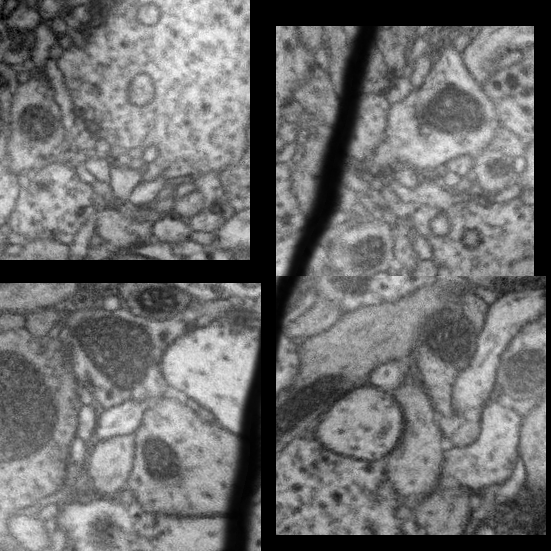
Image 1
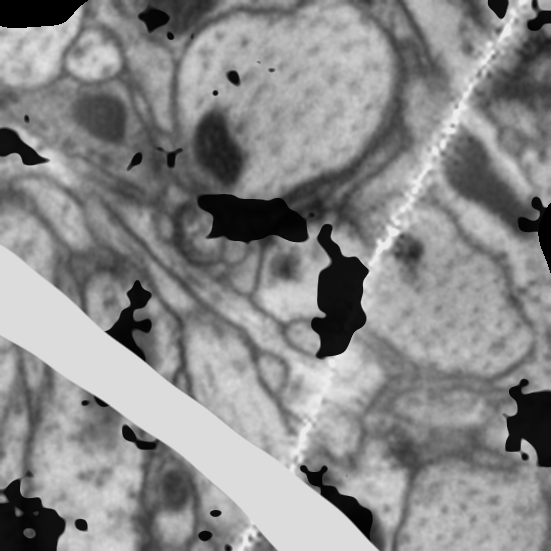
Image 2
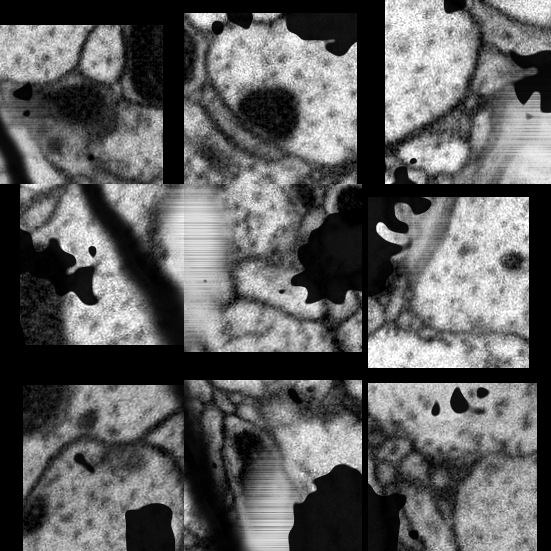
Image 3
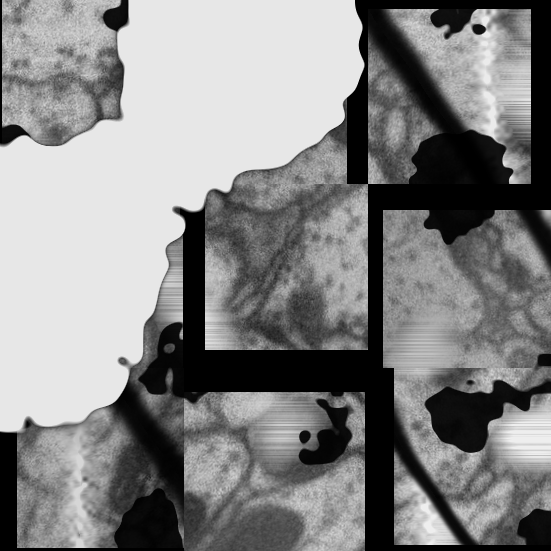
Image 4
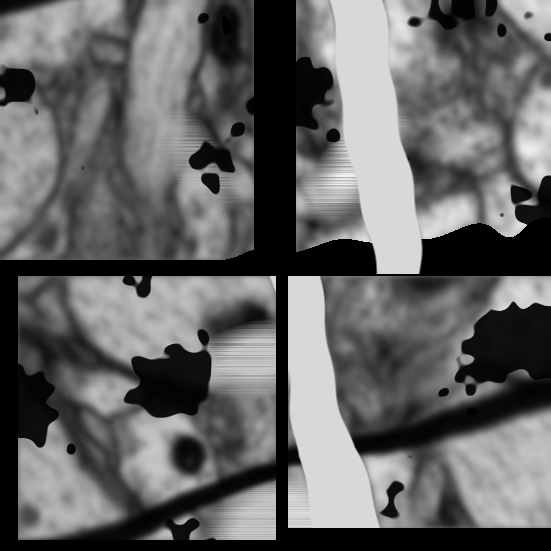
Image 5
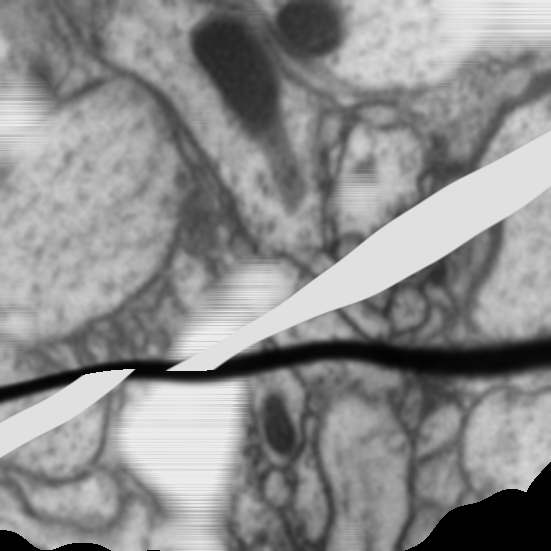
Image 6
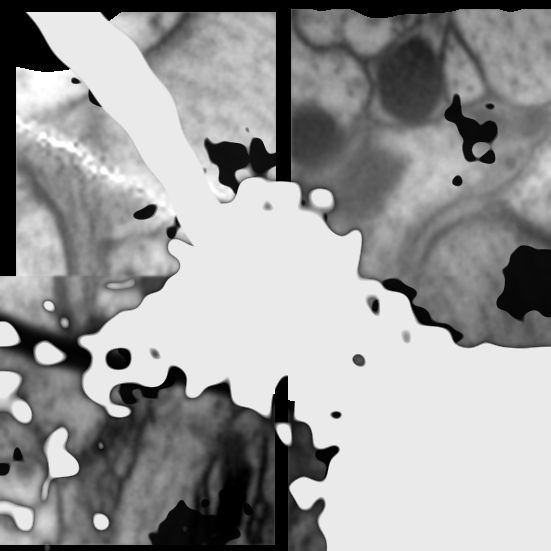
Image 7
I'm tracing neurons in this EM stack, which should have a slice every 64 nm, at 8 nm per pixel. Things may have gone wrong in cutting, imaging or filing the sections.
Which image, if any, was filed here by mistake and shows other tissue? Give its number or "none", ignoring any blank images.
1

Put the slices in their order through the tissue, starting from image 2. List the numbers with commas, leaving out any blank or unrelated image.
2, 5, 3, 7, 4, 6

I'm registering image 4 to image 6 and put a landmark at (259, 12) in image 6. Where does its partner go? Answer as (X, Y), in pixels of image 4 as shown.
(225, 502)

